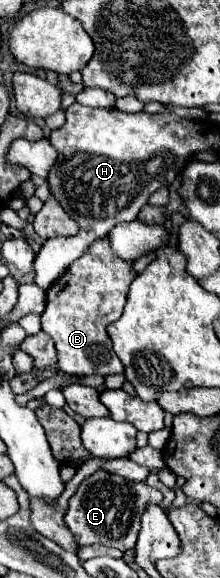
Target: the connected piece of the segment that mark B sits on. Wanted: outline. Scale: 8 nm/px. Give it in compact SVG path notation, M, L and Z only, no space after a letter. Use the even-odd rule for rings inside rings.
M100 238L94 240L86 254L74 260L68 270L46 290L42 330L50 334L56 344L58 368L62 372L74 376L108 376L124 370L116 352L112 350L112 340L106 326L122 316L128 288L134 278L136 272L132 262L126 264L126 260L118 260L118 256L110 252L106 238Z

